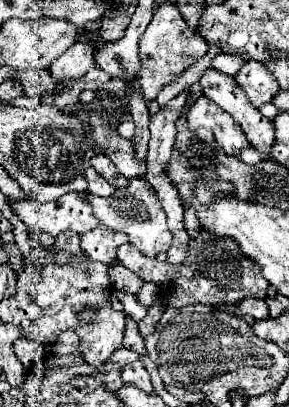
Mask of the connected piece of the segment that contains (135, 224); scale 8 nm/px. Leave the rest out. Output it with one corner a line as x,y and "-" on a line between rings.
137,177
131,179
129,187
117,189
111,197
89,195
87,201
93,205
93,215
99,219
99,223
107,225
109,229
127,233
131,245
137,247
147,257
157,257
159,253
169,251
169,247
173,243
173,235
167,229
165,211
161,209
159,201
157,201
157,195
153,193
151,185
145,183
143,179
137,179

